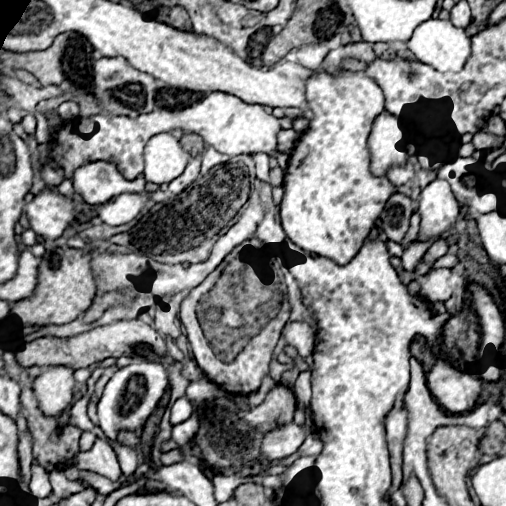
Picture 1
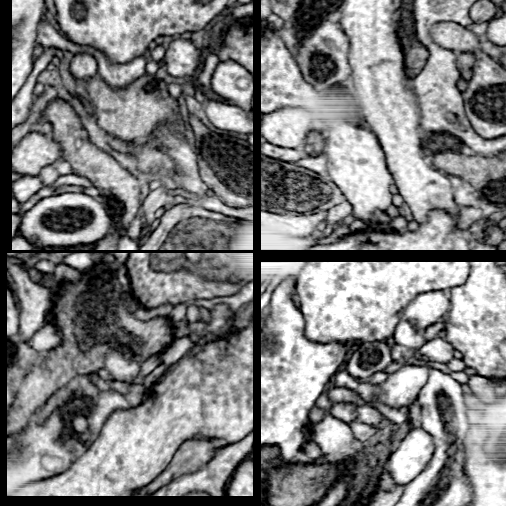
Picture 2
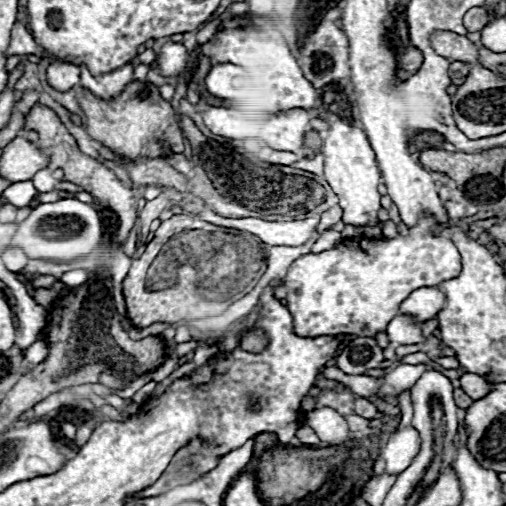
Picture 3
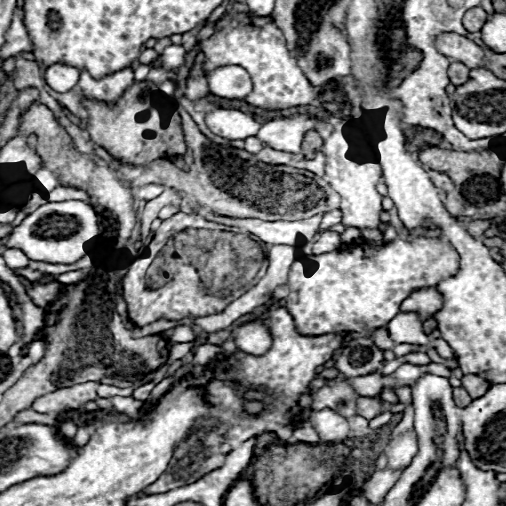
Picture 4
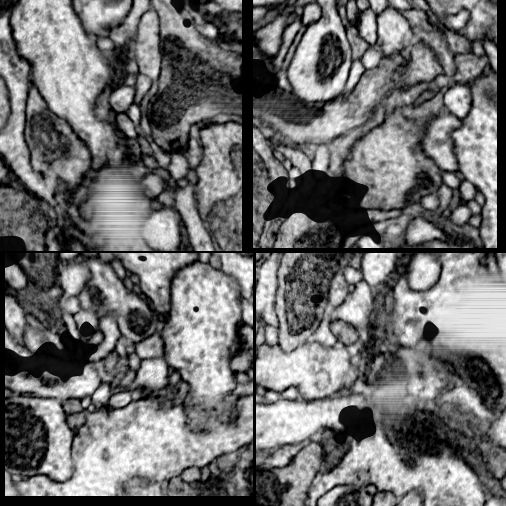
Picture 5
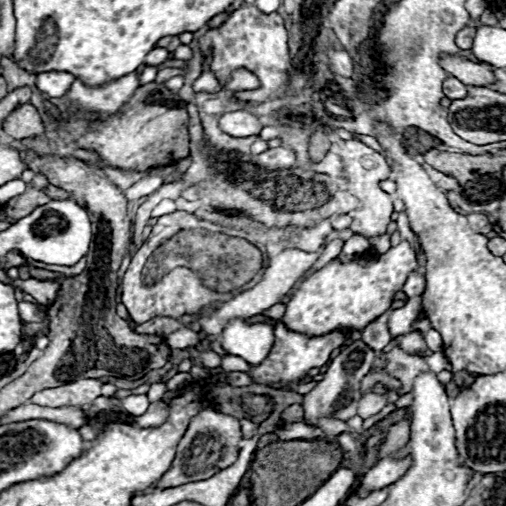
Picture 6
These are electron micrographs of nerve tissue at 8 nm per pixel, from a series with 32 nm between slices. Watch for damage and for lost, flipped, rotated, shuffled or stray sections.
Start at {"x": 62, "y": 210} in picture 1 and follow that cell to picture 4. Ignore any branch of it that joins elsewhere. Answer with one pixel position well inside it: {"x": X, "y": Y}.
{"x": 173, "y": 56}

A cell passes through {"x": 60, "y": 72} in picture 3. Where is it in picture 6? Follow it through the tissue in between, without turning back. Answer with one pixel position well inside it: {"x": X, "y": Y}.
{"x": 53, "y": 84}

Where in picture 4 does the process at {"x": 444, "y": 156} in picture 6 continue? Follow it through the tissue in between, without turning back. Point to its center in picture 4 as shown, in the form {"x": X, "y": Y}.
{"x": 461, "y": 166}

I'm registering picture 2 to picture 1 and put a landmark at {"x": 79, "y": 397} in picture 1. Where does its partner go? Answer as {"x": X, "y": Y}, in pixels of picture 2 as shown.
{"x": 42, "y": 179}

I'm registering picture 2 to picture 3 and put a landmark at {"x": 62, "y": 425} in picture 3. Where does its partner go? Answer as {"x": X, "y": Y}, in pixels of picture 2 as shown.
{"x": 74, "y": 419}

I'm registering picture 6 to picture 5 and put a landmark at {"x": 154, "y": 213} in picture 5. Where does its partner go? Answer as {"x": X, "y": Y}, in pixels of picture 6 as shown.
{"x": 234, "y": 351}

